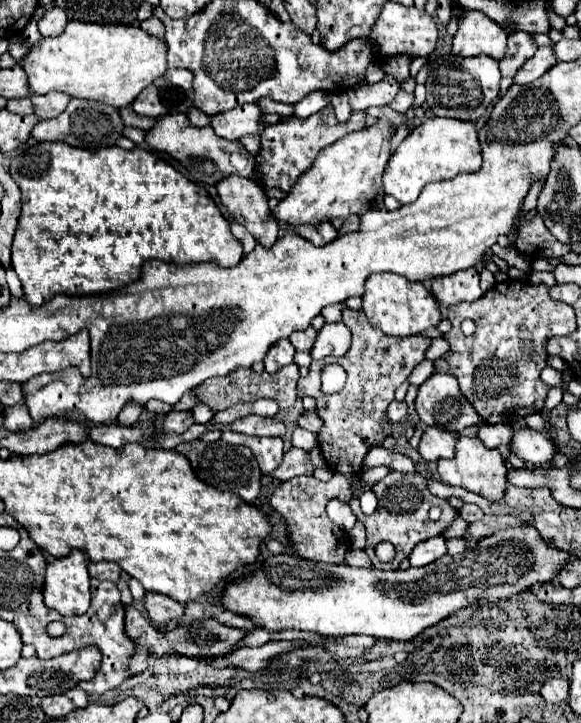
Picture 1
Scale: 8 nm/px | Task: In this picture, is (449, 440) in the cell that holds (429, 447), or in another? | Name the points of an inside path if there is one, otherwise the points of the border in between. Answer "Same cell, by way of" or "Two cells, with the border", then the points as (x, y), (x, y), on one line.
Same cell, by way of (439, 447)

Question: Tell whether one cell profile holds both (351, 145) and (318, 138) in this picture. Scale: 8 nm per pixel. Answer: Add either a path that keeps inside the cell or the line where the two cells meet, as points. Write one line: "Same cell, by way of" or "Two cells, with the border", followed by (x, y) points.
Two cells, with the border (288, 194), (293, 190), (296, 182), (313, 166), (318, 154), (327, 145), (335, 143), (335, 141), (346, 137), (348, 134), (364, 129), (365, 125)

